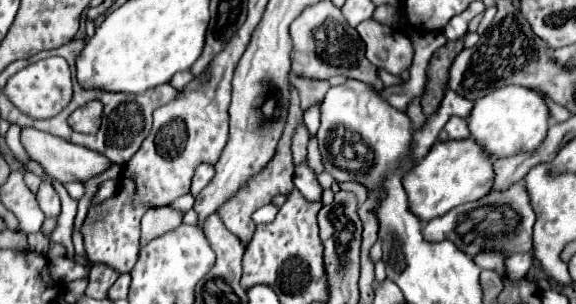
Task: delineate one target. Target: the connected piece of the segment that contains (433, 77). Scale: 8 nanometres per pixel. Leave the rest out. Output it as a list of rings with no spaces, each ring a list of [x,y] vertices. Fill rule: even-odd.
[[[455,40],[455,42],[447,42],[433,54],[429,64],[427,90],[425,90],[425,96],[421,98],[425,116],[433,116],[441,106],[441,100],[447,90],[447,82],[449,82],[449,68],[461,50],[463,50],[463,40]]]

